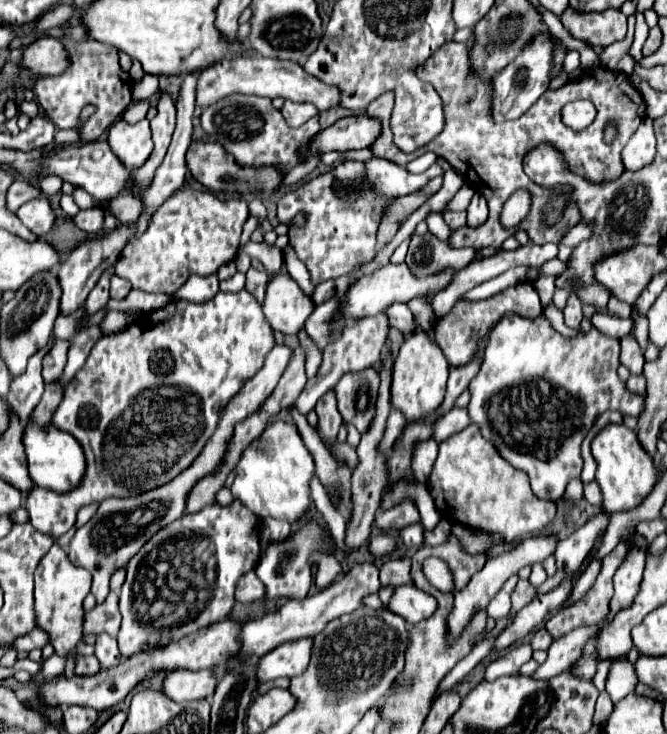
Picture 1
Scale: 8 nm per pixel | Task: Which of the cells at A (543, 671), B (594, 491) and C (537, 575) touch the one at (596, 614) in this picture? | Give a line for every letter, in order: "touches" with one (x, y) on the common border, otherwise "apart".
A: touches (576, 628)
B: apart
C: apart

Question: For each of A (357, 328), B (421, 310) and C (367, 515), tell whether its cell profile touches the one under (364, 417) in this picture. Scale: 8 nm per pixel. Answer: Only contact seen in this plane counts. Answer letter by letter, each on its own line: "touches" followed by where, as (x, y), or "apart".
A: touches (351, 372)
B: apart
C: touches (375, 404)

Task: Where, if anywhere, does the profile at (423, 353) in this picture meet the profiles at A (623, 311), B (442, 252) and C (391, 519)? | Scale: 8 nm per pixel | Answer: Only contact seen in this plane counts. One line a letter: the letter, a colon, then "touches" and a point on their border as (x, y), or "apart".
A: apart
B: apart
C: apart

